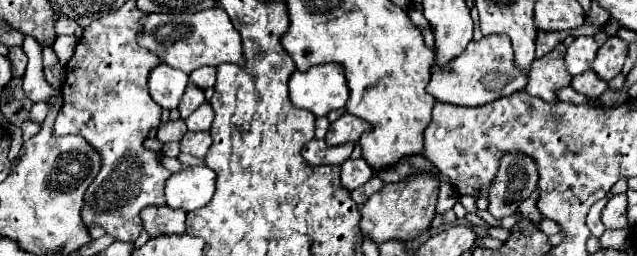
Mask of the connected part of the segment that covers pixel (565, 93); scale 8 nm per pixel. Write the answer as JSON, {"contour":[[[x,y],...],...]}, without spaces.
{"contour":[[[564,87],[558,91],[558,99],[560,101],[566,101],[566,103],[574,103],[574,105],[588,105],[588,97],[586,95],[580,95],[578,91],[570,89],[570,87]]]}

